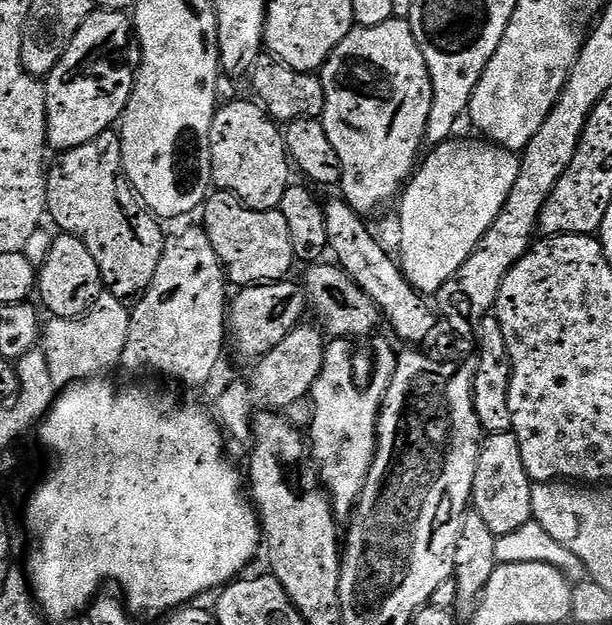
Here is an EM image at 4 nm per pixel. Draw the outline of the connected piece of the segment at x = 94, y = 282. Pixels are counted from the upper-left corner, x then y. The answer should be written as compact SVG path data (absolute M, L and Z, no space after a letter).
M66 234L56 235L51 241L45 262L37 268L38 303L44 309L47 307L52 317L77 319L90 311L104 291L101 270L97 270L93 254L85 250L85 242Z

